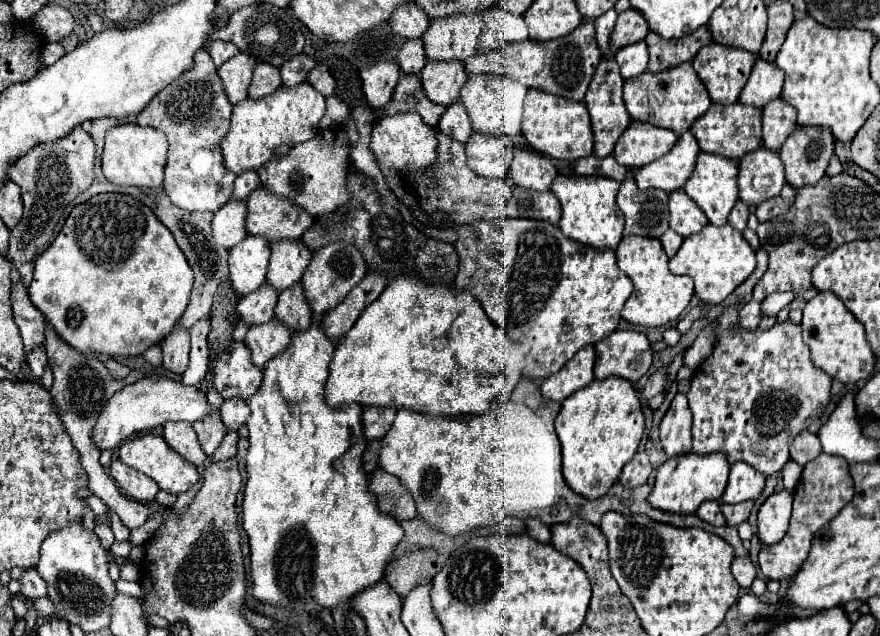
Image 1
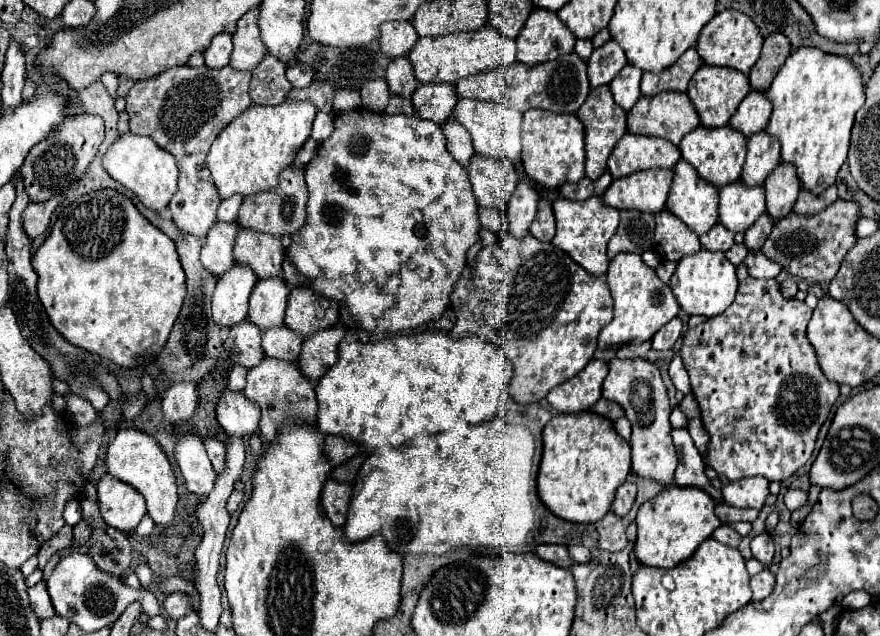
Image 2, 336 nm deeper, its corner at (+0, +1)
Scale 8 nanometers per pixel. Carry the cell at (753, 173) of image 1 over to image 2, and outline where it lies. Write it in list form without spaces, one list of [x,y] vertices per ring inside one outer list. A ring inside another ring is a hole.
[[[743,182],[727,184],[719,190],[719,222],[733,230],[745,232],[765,212],[765,188],[745,186]]]

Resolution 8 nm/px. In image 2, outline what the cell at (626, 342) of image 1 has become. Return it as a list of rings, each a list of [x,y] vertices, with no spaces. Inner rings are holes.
[[[613,358],[609,362],[609,374],[603,382],[603,398],[613,400],[623,406],[625,416],[633,424],[631,434],[631,450],[633,450],[633,466],[631,470],[639,476],[649,476],[663,486],[673,484],[673,468],[677,466],[677,454],[673,442],[669,440],[669,398],[665,384],[661,380],[659,368],[645,358]]]

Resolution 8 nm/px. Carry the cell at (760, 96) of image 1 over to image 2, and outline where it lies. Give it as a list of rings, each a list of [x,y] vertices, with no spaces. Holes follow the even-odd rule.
[[[751,90],[739,104],[737,112],[731,116],[729,124],[749,138],[755,132],[765,130],[771,112],[773,112],[773,104],[767,98],[767,94],[761,90]]]

